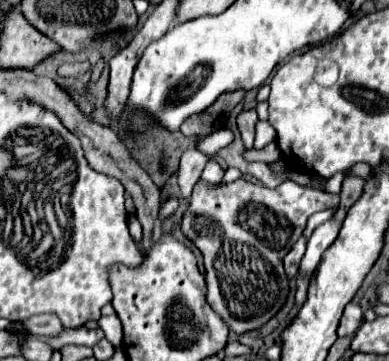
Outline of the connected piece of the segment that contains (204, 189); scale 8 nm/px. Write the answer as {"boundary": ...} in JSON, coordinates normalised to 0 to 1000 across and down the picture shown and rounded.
{"boundary":[[[514,496],[499,512],[488,573],[468,601],[463,634],[524,706],[535,839],[545,845],[545,856],[555,856],[555,867],[576,873],[576,889],[586,895],[591,917],[617,928],[648,911],[668,911],[715,867],[715,823],[740,817],[740,767],[725,740],[730,706],[776,657],[787,612],[802,590],[859,579],[869,562],[874,540],[807,524],[792,512],[766,512],[746,496],[704,524],[689,524],[674,507],[648,507],[632,496],[607,496],[596,507],[530,507]]]}

